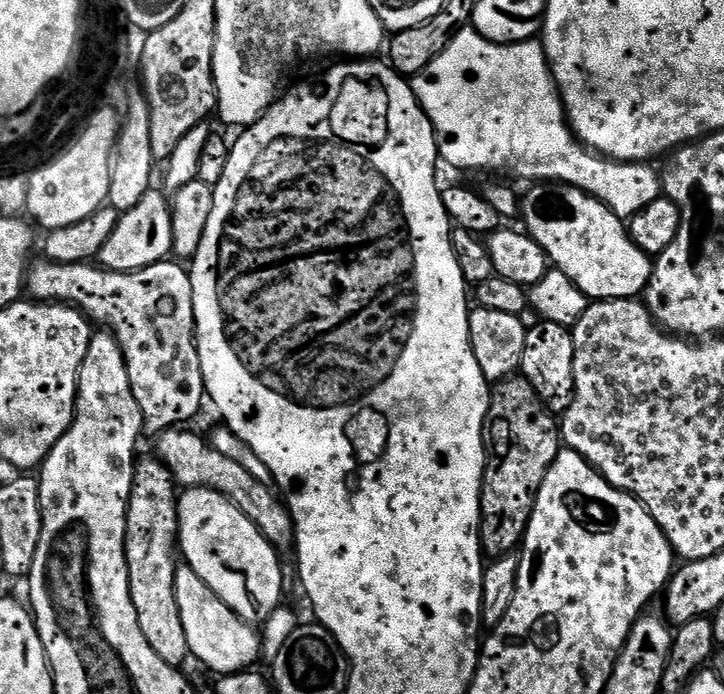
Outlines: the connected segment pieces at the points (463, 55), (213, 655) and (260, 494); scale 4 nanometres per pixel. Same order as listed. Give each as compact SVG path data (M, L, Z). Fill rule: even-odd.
M469 26L460 31L410 83L418 102L436 131L439 159L452 168L485 168L488 172L513 172L528 182L559 182L588 192L601 200L618 217L631 218L650 202L661 199L662 176L648 162L625 164L610 160L581 144L576 139L564 111L564 102L548 69L548 55L539 39L517 44L496 44Z
M186 563L177 567L174 598L178 598L178 614L182 614L188 651L195 659L197 656L215 674L243 672L255 665L252 663L260 656L260 636L256 633L259 631L230 610L230 606L226 606L226 602L222 602L222 598L218 598Z
M177 426L159 433L155 451L158 459L170 470L172 477L176 479L181 489L210 488L215 492L221 492L227 496L254 526L272 544L273 548L283 550L291 549L294 544L294 525L292 516L288 513L288 505L269 485L258 482L250 470L242 470L234 458L226 458L226 454L218 454L218 450L212 447L207 439L204 440L196 432L184 432L183 427Z

